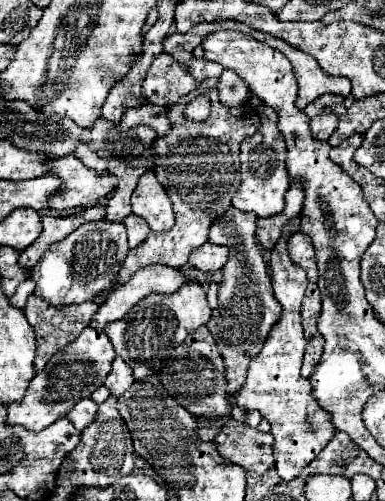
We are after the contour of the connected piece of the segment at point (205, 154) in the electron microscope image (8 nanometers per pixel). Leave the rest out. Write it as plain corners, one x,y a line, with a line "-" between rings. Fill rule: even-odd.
198,88
194,90
188,98
194,98
198,94
206,94
212,100
212,114
206,122
194,122
194,120
186,120
184,118
184,106
186,104
174,104
172,108
168,108
166,116
170,120
170,134
162,136
160,140
156,140
154,144
154,172
158,176
158,182
164,186
164,190
170,194
172,202
174,202
174,210
178,210
176,214
176,224
168,234
150,234
146,242
142,242
138,248
130,250
122,268
116,274
116,280
120,284
126,284
130,280
130,276
140,270
142,266
150,266
150,264
164,264
164,266
172,266
172,268
182,268
188,262
188,256
194,248
202,246
208,240
208,228
210,224
226,212
226,208
230,206
230,198
236,194
238,186
240,186
240,160
238,160
238,152
240,152
240,142
246,136
252,136
258,132
260,126
260,118
256,114
256,110
252,106
238,106
238,108
226,108
220,103
218,92
216,90
204,90

